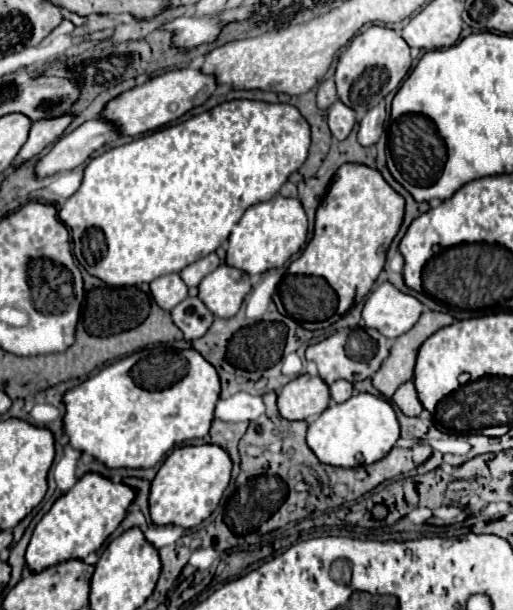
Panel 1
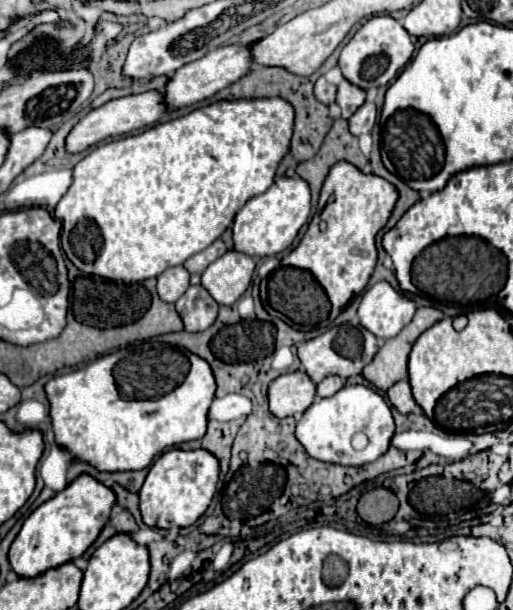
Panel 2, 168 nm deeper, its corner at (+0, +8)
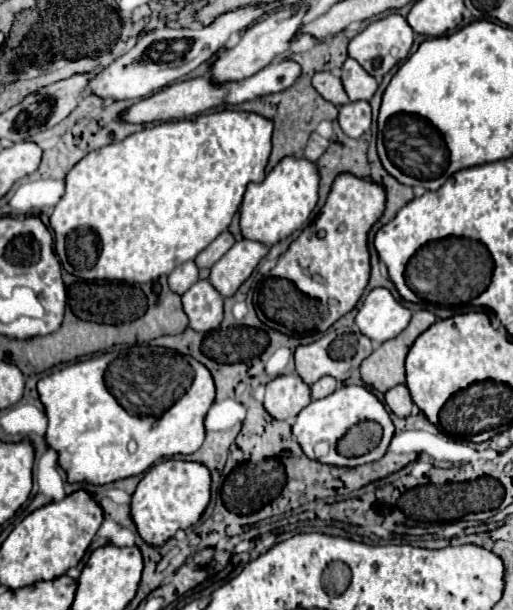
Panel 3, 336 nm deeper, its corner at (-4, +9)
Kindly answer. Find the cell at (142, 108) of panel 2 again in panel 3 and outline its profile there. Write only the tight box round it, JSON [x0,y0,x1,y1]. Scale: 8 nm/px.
[122,59,302,123]

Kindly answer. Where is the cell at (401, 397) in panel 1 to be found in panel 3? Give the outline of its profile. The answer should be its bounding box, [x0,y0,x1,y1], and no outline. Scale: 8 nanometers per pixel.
[384,385,414,417]

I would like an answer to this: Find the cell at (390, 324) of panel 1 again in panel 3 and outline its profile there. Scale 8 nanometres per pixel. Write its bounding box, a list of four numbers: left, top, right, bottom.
[356,289,410,343]

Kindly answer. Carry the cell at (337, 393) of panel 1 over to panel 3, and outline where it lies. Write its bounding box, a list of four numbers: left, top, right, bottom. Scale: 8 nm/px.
[310,377,336,399]

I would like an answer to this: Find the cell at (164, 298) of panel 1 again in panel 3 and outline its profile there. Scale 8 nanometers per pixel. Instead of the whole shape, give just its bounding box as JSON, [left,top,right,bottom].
[168,261,198,295]

